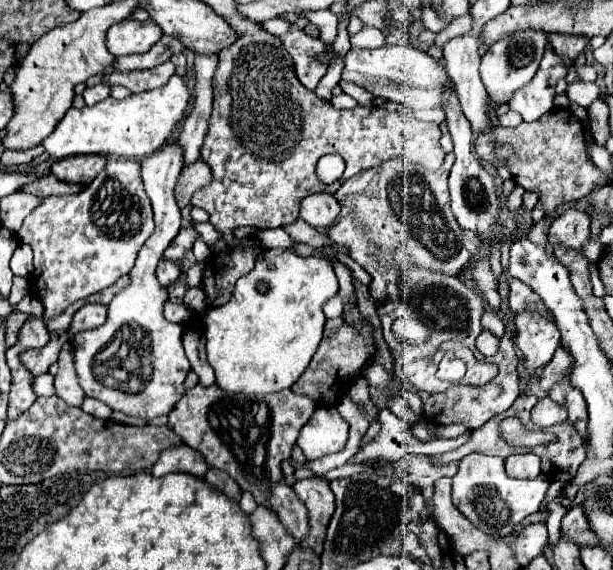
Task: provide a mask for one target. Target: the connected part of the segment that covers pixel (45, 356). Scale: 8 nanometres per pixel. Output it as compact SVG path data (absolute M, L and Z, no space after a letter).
M68 329L56 335L50 335L50 341L40 347L40 349L26 349L20 353L20 361L26 365L26 369L30 369L30 373L42 375L48 371L48 367L52 363L56 363L60 347L68 341Z

